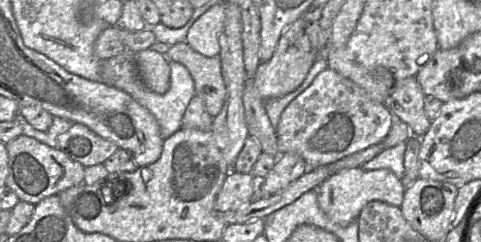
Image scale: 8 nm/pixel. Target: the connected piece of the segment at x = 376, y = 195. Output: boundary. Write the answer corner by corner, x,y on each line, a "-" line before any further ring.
361,167
348,168
332,174
316,190
320,208
332,222
341,226
347,226
356,220
362,208
370,201
382,201
400,207
405,193
401,180
389,169
366,171

